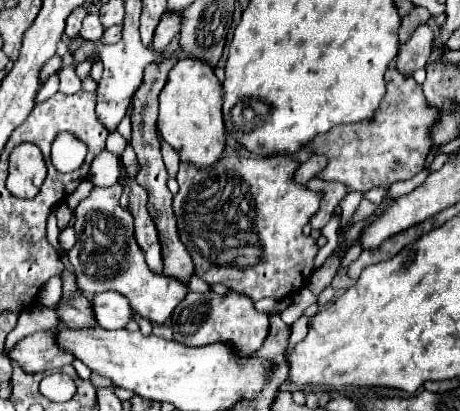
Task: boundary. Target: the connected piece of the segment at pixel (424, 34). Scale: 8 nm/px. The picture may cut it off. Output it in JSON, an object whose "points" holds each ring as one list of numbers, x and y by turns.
{"points":[[423,24,415,30,411,40,401,46,395,60,397,60,397,70,403,76,411,76,415,70,427,66,427,60,431,56,431,48,433,48,433,36,435,36,433,30]]}

